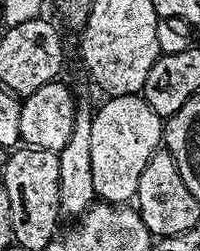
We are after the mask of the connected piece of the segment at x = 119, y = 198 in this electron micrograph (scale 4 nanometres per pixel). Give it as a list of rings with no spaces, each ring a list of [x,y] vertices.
[[[130,93],[120,97],[107,97],[104,105],[94,110],[91,122],[91,165],[93,191],[100,202],[108,205],[126,205],[134,202],[137,183],[145,163],[160,148],[163,140],[164,118],[149,107],[141,95]]]

